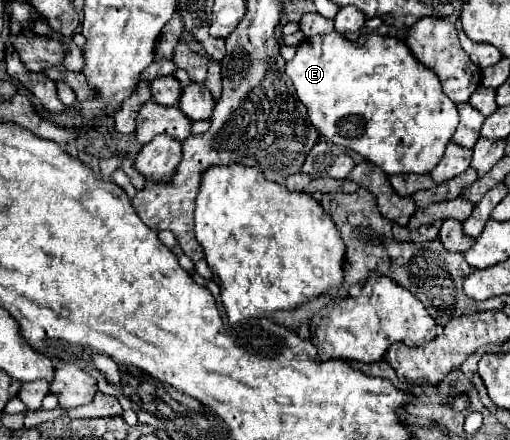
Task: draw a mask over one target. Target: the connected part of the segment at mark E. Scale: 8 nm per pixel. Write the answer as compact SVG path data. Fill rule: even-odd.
M337 31L309 37L297 47L293 61L287 63L287 75L295 85L297 97L309 109L309 119L319 135L329 143L353 149L387 175L433 171L459 123L457 105L443 95L439 77L429 67L423 67L397 37L361 33L357 41L349 41Z

